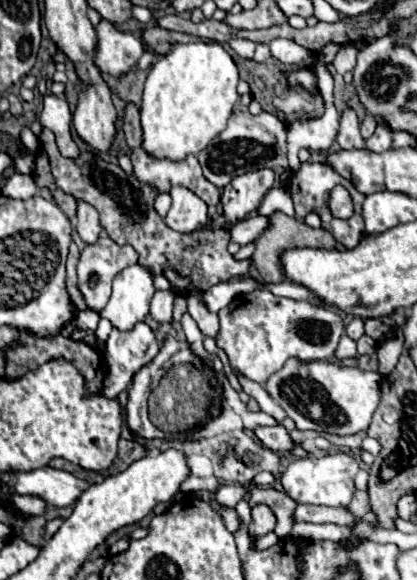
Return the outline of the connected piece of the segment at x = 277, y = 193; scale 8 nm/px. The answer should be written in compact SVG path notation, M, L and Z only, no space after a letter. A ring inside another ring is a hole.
M272 188L264 196L262 204L258 206L258 214L260 216L270 216L270 212L276 212L276 210L280 210L280 212L284 212L290 217L295 215L293 201L290 198L290 194L286 192L286 188Z

